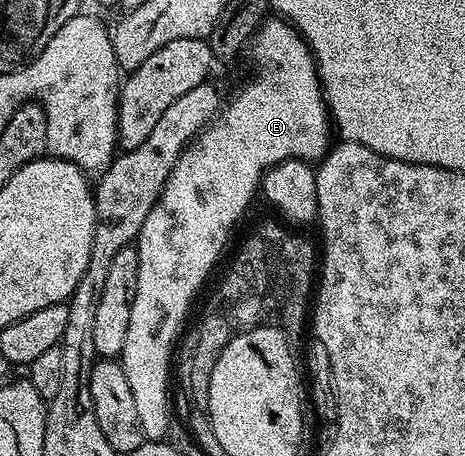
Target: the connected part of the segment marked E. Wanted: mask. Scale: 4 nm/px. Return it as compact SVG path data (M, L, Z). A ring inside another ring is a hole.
M278 16L268 17L250 43L250 54L251 62L255 65L251 79L183 151L171 170L157 204L153 204L149 216L145 216L145 224L137 239L137 296L133 296L133 312L129 315L129 333L125 336L121 365L125 380L129 380L129 388L133 392L137 416L141 419L141 432L147 440L163 440L168 437L167 429L171 426L171 394L167 391L167 381L173 378L171 349L175 346L175 337L187 318L187 309L190 308L195 293L202 288L203 281L218 264L231 229L250 208L255 193L260 193L264 173L290 158L302 158L305 162L314 163L322 159L333 142L333 119L323 96L319 67L315 64L315 57L311 55L310 45L299 35L299 31Z

